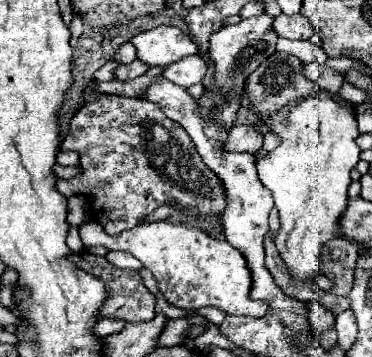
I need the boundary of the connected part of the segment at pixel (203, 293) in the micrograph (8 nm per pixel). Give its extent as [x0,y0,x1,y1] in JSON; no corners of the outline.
[80,220,268,316]

